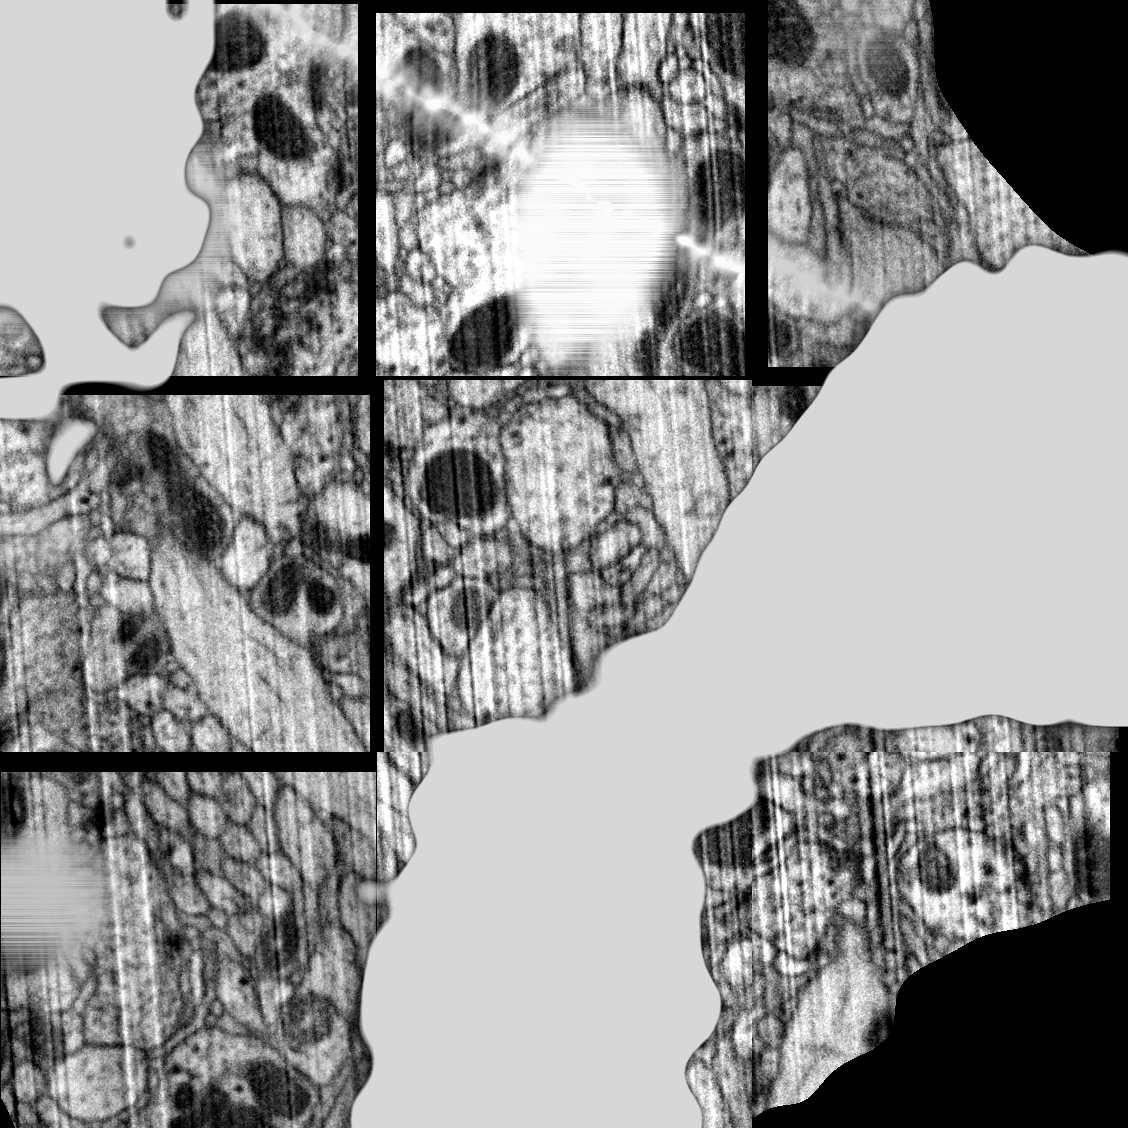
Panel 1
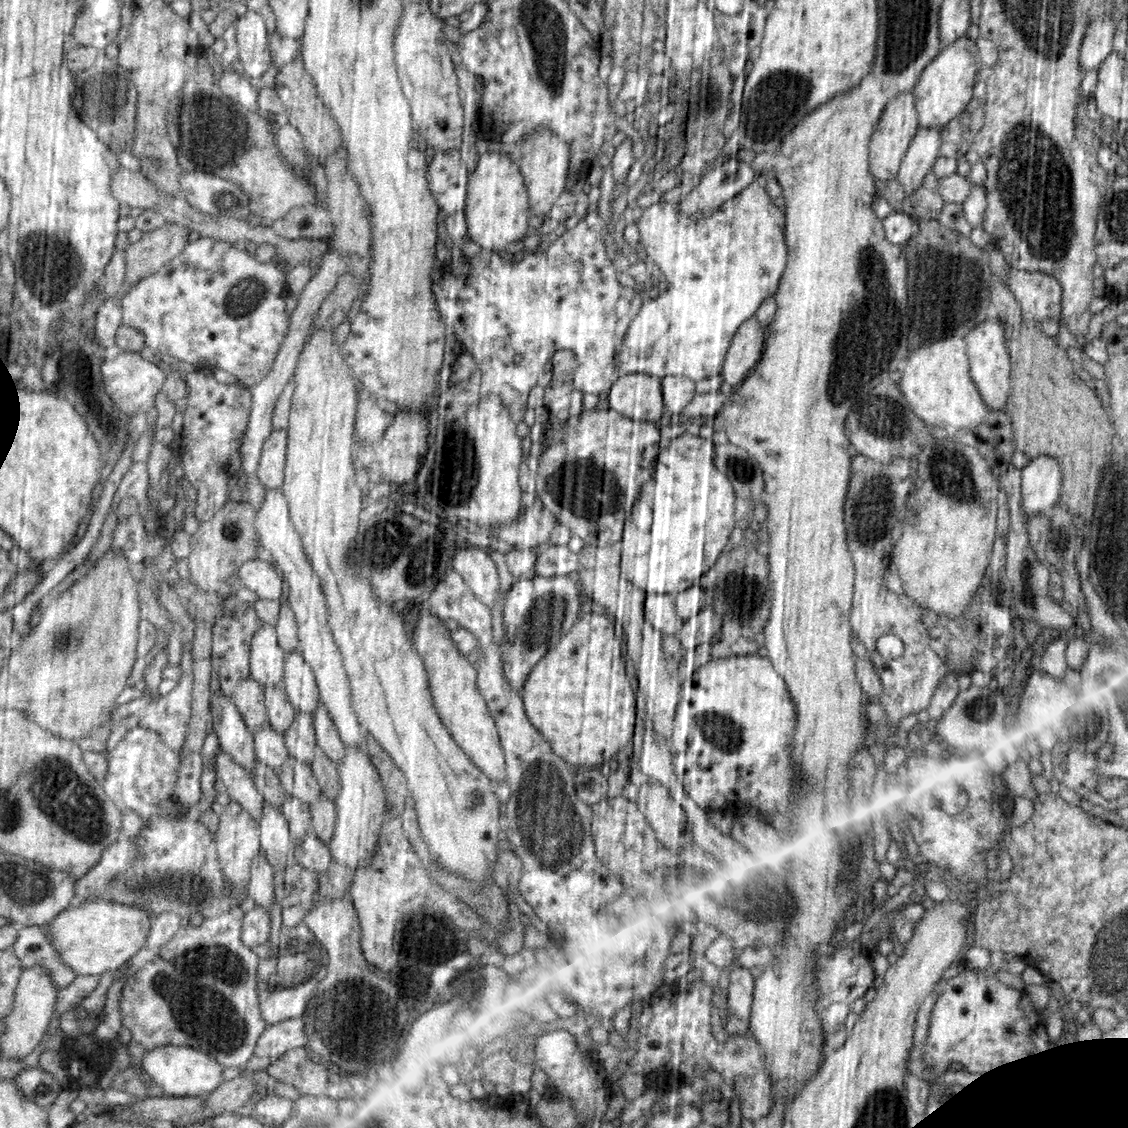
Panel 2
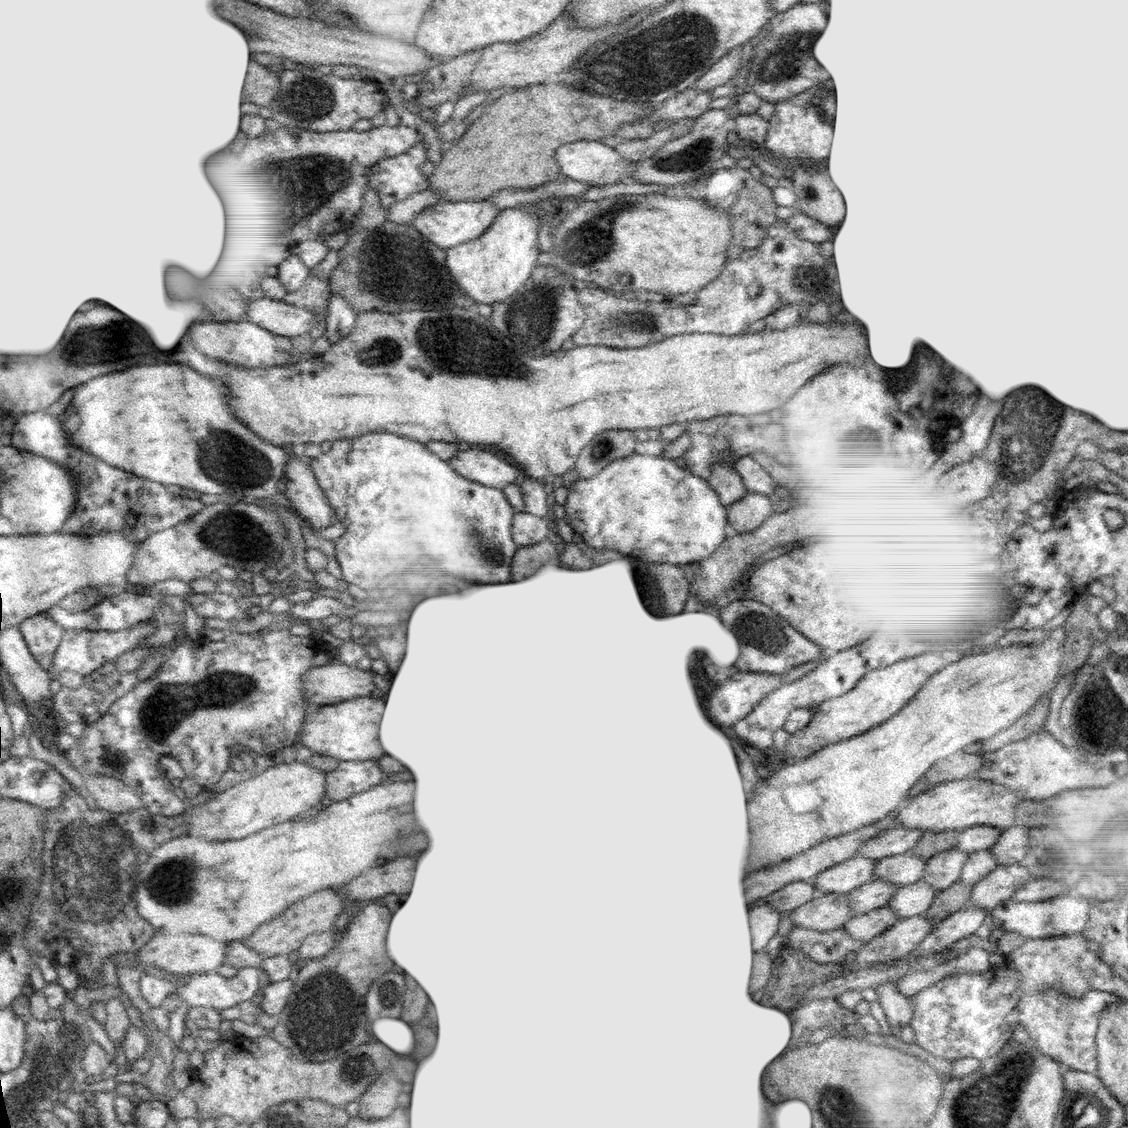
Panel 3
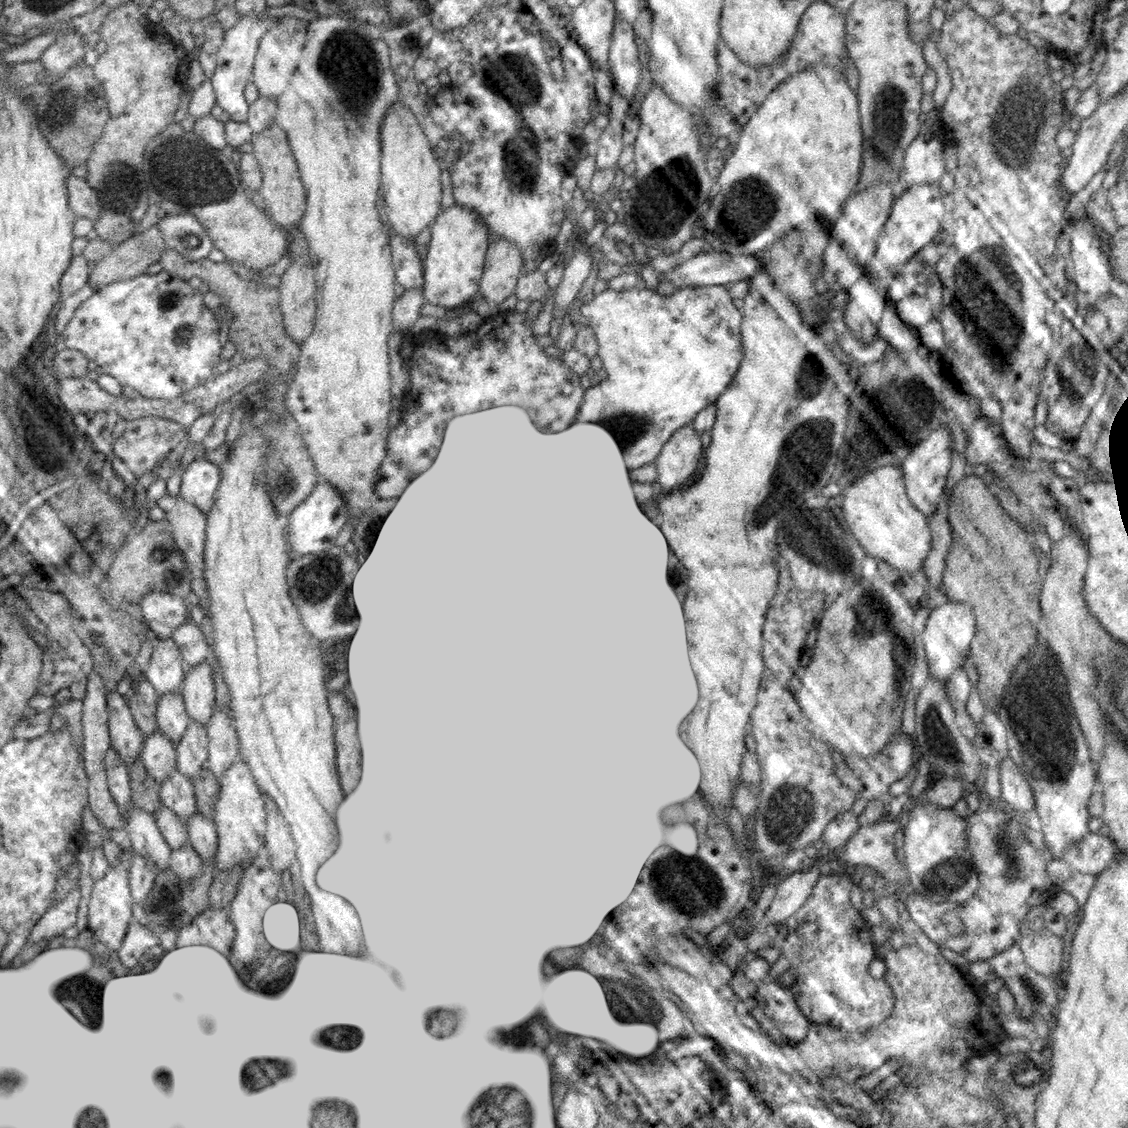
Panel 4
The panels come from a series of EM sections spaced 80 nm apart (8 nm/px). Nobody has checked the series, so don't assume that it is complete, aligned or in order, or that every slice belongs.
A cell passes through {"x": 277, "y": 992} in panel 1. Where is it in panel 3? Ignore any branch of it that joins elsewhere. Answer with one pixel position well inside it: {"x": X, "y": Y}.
{"x": 1096, "y": 886}

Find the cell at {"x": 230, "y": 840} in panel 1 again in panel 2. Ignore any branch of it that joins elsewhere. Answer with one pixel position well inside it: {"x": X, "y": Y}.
{"x": 298, "y": 781}

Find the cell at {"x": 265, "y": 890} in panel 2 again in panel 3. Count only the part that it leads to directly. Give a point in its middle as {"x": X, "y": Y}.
{"x": 1038, "y": 890}

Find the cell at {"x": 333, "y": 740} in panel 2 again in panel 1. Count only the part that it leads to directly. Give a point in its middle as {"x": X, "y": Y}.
{"x": 262, "y": 782}

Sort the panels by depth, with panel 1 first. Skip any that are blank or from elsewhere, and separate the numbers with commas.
1, 4, 3, 2

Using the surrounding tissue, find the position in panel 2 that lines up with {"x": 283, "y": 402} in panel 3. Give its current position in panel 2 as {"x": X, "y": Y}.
{"x": 830, "y": 164}

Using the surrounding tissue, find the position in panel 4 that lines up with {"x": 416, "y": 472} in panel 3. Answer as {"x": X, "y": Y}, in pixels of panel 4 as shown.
{"x": 690, "y": 384}

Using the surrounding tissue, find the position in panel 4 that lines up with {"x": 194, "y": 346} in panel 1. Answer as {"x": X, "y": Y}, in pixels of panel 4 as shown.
{"x": 353, "y": 335}

